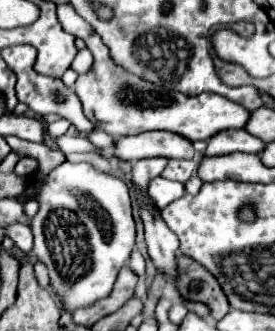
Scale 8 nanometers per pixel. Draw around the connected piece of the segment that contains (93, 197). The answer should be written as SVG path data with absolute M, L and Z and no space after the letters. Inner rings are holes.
M62 162L56 170L52 170L42 186L34 190L40 202L38 214L32 218L32 234L34 248L30 250L30 262L44 262L50 274L50 292L52 298L60 304L64 312L74 312L78 308L88 308L94 302L106 298L112 292L118 272L128 264L130 254L136 242L136 222L132 218L132 204L126 182L98 172L90 162Z

